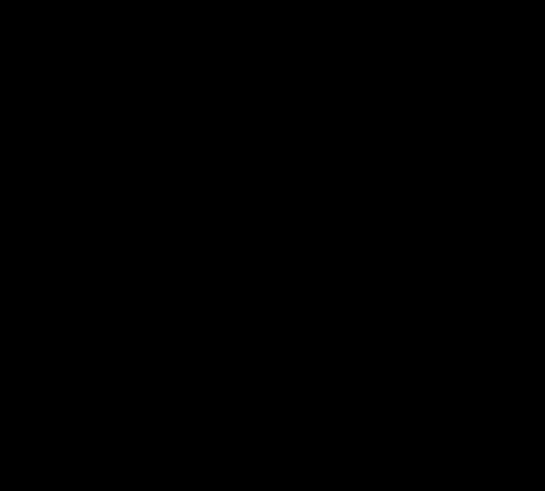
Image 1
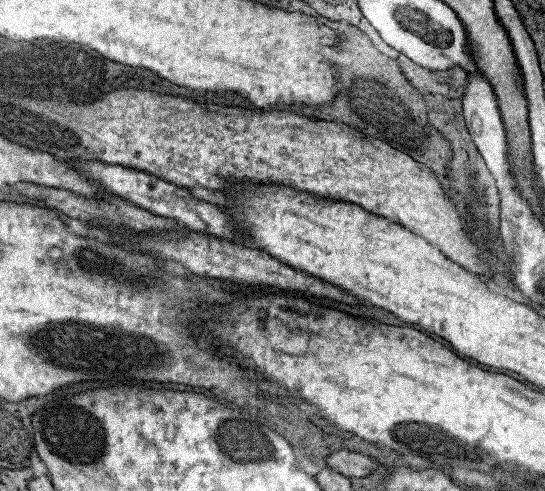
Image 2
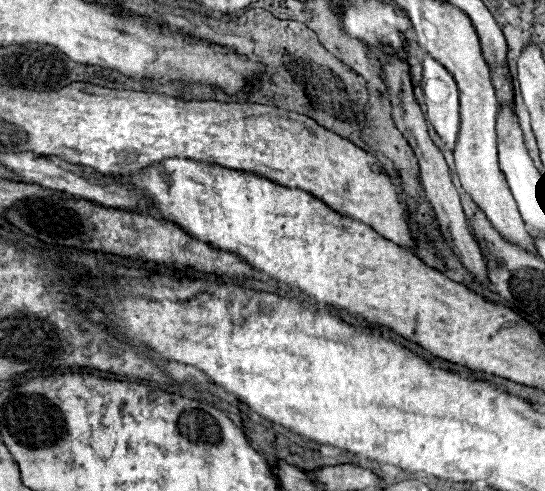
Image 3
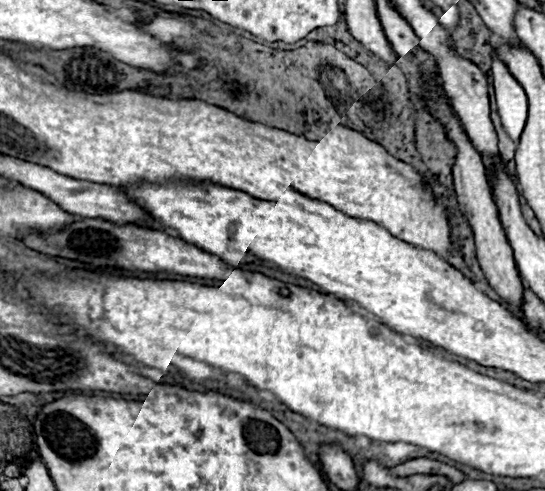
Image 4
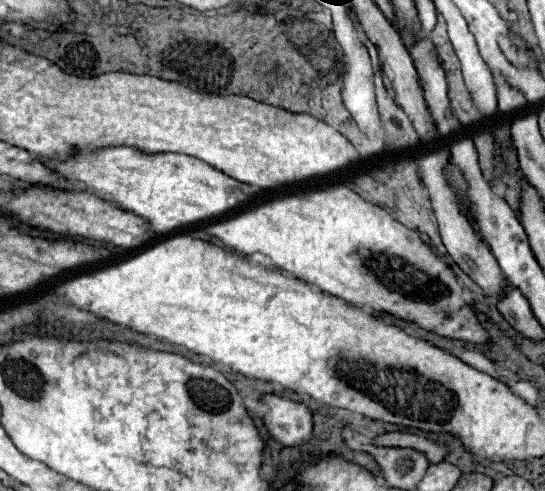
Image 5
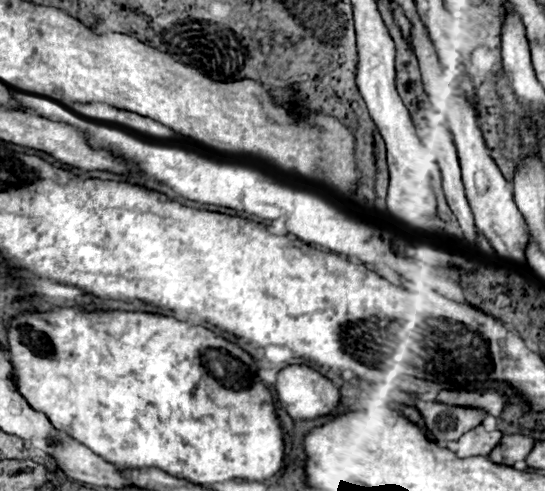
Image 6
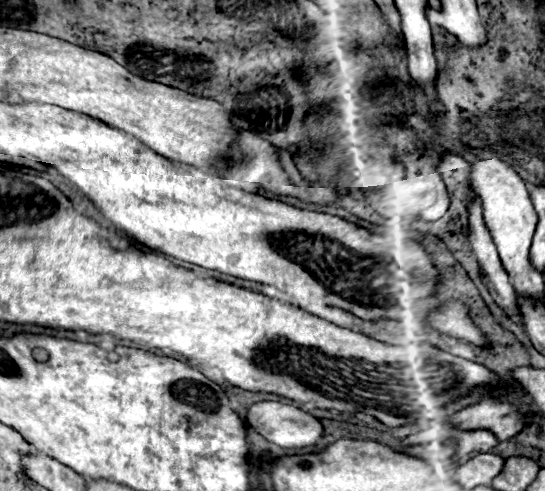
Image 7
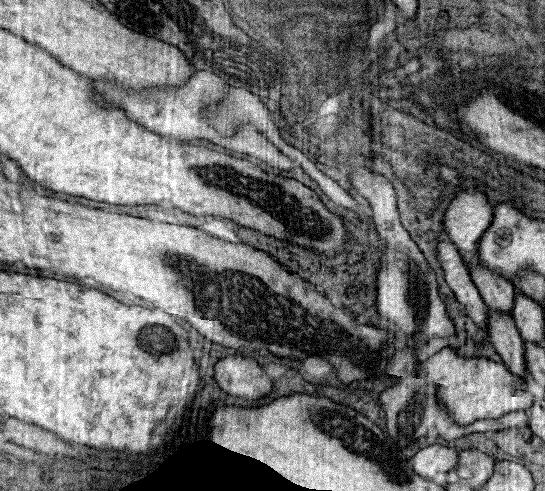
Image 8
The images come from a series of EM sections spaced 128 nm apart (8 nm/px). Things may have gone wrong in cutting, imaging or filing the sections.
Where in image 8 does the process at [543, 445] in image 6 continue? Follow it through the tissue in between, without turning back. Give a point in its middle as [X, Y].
[510, 483]

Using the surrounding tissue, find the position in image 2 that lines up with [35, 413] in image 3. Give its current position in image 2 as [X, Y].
[59, 414]

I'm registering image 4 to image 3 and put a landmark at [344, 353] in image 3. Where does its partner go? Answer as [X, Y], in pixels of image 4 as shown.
[411, 366]

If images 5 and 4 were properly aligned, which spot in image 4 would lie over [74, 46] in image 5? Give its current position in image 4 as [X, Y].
[84, 49]

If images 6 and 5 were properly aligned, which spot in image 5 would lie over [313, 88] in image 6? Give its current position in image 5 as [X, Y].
[300, 102]

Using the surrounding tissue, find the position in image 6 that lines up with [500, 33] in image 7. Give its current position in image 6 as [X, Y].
[538, 19]

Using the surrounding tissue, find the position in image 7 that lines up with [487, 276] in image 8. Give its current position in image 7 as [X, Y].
[530, 295]

